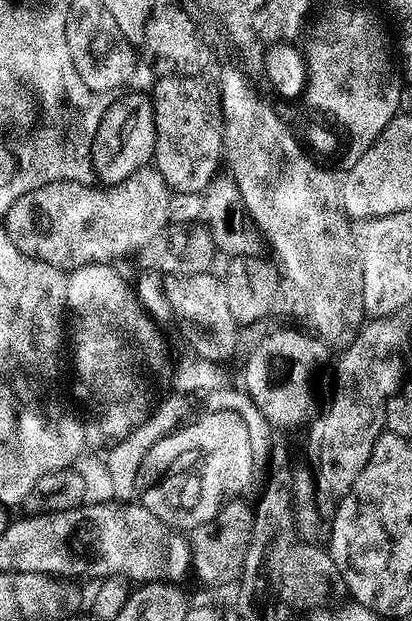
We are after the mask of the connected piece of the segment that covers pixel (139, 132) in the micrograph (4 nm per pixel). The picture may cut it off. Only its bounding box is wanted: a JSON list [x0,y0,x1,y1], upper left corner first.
[92,94,154,185]

